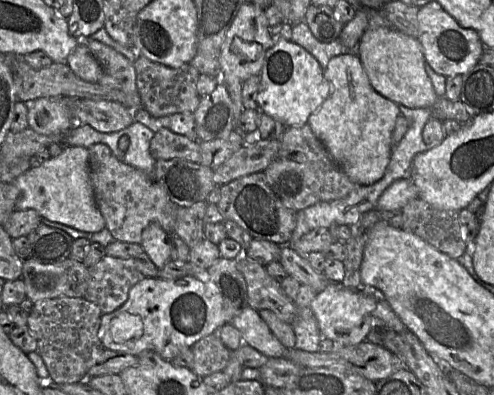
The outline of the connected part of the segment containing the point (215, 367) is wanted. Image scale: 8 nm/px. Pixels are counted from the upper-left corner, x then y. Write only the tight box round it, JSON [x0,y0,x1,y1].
[191,332,232,378]

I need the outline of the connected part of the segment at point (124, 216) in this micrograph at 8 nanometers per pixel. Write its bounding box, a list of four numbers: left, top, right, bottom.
[88,144,177,244]

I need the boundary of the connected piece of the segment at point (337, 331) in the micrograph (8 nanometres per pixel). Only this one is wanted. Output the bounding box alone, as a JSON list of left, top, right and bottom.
[311,284,379,346]

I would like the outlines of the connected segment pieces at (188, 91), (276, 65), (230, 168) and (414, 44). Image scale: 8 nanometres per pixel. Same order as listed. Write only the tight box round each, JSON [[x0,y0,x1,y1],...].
[[134,56,201,118],[258,36,330,127],[214,136,280,187],[352,28,438,108]]

